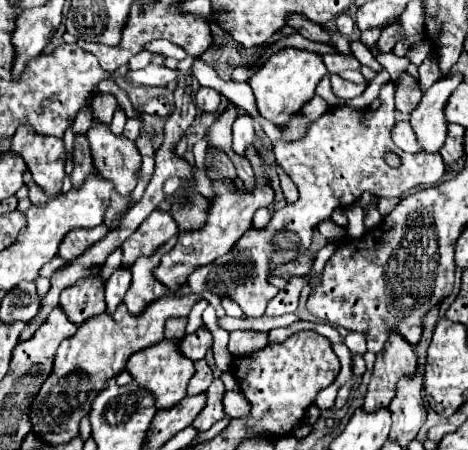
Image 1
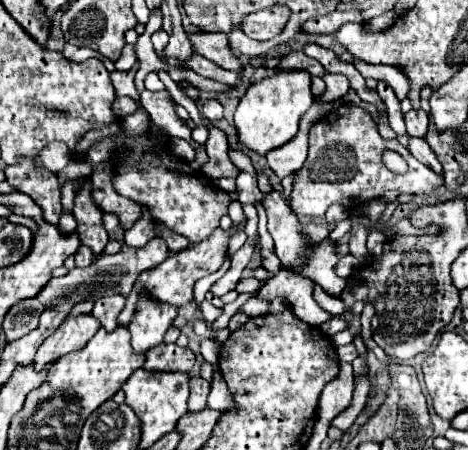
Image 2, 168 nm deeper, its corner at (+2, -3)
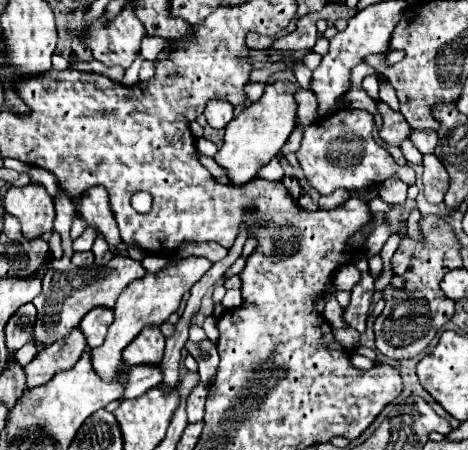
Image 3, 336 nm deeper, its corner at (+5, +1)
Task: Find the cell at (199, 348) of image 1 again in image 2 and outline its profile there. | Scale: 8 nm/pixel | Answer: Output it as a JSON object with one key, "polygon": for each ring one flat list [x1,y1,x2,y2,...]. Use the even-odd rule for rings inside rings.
{"polygon":[[157,344,147,352,143,368,163,370,163,372,191,372,195,366,195,354,191,348,181,348,177,344]]}

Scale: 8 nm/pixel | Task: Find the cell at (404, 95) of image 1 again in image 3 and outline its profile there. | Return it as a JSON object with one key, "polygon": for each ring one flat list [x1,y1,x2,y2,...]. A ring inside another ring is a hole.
{"polygon":[[414,130,410,140,422,154,434,154,434,148,436,148,436,142,438,142,438,134,436,132,416,132]]}

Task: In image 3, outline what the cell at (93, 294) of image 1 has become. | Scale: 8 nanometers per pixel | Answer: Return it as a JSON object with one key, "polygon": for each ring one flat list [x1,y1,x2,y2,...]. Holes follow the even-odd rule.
{"polygon":[[76,328,76,332,72,332,72,336,64,340,64,344,52,344,48,352,40,352,40,356,36,356,30,364,24,366,24,374,28,380,26,386,36,388,48,384,48,380,52,380,54,374,72,368,80,360,84,350,84,334,80,332,80,328]]}

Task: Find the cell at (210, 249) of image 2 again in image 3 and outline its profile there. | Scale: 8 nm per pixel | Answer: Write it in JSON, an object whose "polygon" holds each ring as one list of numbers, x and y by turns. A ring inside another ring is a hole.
{"polygon":[[190,256,190,258,178,260,178,262,170,262,158,274,146,274,144,278,128,284,128,288,124,288,124,292,116,300,114,322,108,328,104,344,98,346,96,350,92,350,92,354,90,354,94,372,104,382,116,380,120,374,120,364,122,364,122,350,142,332,142,328,160,326,162,322,166,322,168,316,178,310,182,296,194,286,194,282,198,282,210,270,210,266,212,266,210,260]]}

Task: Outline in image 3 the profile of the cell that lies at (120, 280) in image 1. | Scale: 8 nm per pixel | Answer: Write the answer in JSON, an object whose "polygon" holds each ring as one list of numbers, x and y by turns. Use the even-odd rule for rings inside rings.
{"polygon":[[94,308,84,316,84,320,80,322,80,330,88,342,88,348,98,348,104,342,110,324,112,324,112,310,106,308]]}

